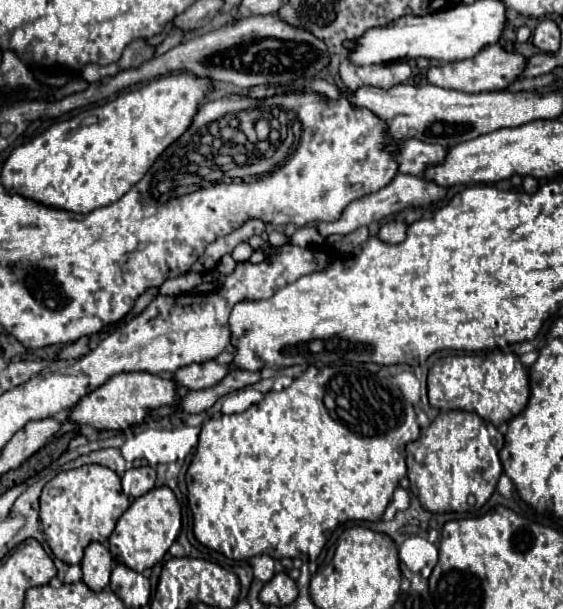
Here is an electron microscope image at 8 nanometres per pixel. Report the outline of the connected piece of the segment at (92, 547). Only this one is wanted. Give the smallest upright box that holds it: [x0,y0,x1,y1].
[81,542,113,592]

